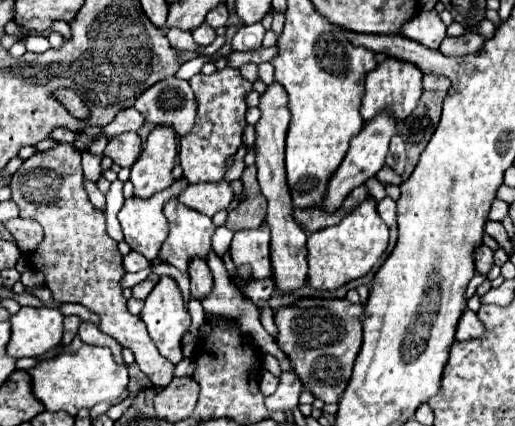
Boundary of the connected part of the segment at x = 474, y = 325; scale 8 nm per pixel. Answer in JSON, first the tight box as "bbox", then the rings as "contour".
{"bbox":[455,308,485,340],"contour":[[[465,308],[459,324],[457,324],[457,334],[455,338],[457,340],[471,340],[471,338],[477,338],[485,332],[485,326],[481,324],[481,320],[477,318],[475,312],[471,312],[469,308]]]}

